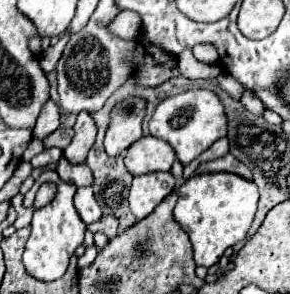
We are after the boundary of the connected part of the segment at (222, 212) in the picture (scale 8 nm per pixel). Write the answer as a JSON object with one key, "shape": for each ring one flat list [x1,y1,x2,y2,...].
{"shape":[[229,172,193,176,191,180,185,180,177,188,177,194,179,200,173,214,177,222,181,222,183,230,189,234,189,240,193,244,195,264,205,268,217,264,229,246,235,246,247,236,259,200,259,190,253,180]]}

